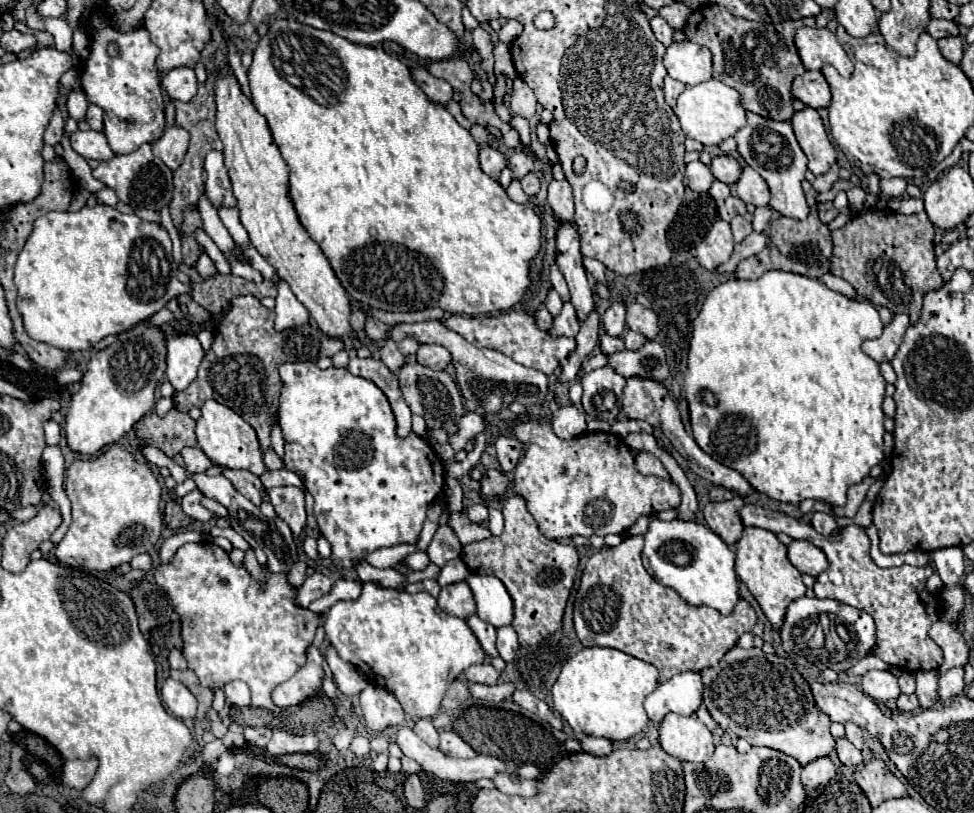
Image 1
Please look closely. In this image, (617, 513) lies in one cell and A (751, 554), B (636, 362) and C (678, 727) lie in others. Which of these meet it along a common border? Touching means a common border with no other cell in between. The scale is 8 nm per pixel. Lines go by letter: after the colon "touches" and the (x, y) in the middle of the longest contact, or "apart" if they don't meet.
A: apart
B: apart
C: apart

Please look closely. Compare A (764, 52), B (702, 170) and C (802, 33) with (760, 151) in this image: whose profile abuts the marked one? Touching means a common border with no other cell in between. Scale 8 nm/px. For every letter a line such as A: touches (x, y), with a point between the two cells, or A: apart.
A: touches (767, 116)
B: apart
C: apart

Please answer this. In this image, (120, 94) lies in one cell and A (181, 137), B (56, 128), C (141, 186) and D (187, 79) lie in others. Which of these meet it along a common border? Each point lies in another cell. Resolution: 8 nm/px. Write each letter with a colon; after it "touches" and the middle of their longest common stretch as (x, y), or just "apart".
A: touches (160, 135)
B: apart
C: touches (133, 150)
D: touches (159, 82)

